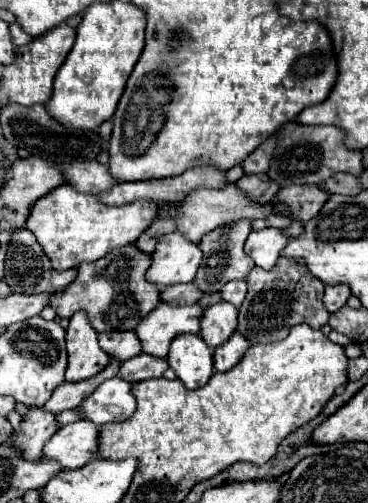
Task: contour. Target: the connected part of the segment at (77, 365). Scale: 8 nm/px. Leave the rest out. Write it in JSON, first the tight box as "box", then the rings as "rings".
{"box":[66,312,110,382],"rings":[[[76,312],[70,318],[66,330],[66,348],[68,348],[68,370],[66,380],[78,382],[96,376],[106,368],[110,356],[98,344],[98,332],[92,328],[86,312]]]}

